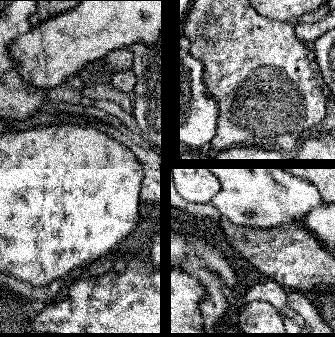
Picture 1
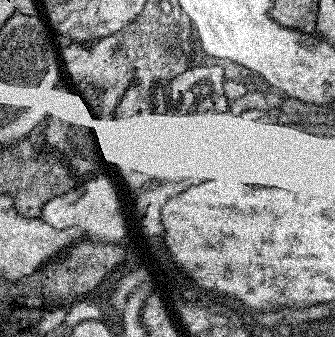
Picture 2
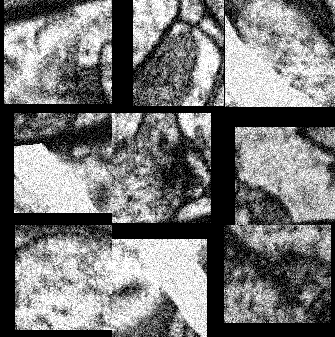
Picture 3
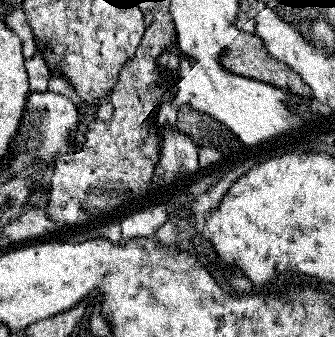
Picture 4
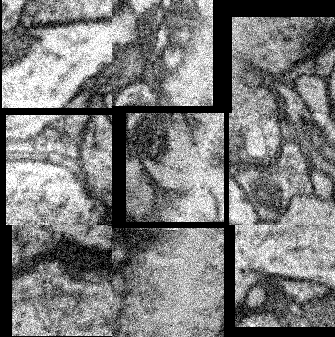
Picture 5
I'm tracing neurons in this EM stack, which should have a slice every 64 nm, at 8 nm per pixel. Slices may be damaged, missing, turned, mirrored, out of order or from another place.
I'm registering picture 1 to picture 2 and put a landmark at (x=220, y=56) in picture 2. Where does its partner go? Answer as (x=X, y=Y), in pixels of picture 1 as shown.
(x=141, y=44)

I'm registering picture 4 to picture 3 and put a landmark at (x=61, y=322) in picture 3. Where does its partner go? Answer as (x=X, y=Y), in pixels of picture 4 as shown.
(x=259, y=243)

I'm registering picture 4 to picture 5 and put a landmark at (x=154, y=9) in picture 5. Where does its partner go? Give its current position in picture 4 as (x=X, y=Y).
(x=190, y=51)

